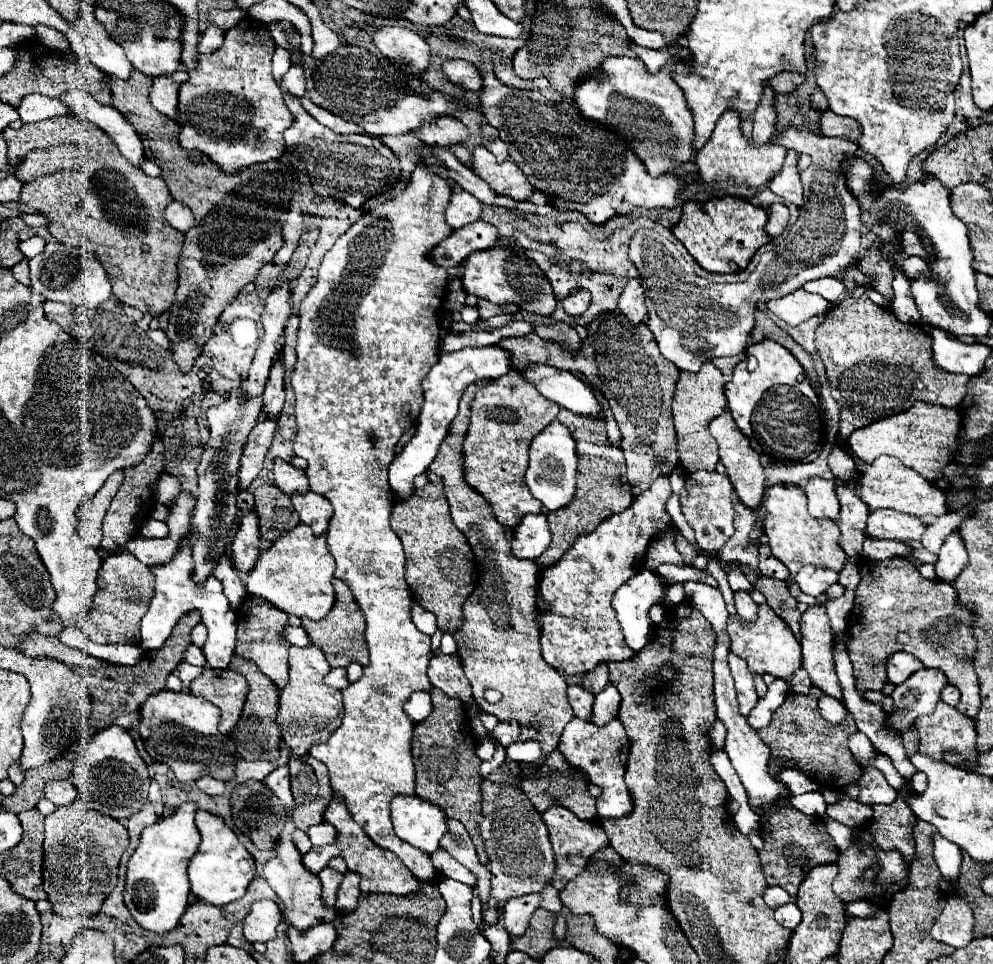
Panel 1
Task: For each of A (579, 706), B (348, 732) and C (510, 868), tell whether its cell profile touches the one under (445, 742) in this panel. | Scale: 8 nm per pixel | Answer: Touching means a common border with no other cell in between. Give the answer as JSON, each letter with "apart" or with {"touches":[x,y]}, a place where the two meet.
{"A":"apart","B":{"touches":[412,759]},"C":{"touches":[480,820]}}

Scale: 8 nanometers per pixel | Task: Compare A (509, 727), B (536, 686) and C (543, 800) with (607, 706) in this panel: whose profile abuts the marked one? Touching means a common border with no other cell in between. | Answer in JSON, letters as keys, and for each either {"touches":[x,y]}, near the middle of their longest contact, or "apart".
{"A":"apart","B":"apart","C":"apart"}

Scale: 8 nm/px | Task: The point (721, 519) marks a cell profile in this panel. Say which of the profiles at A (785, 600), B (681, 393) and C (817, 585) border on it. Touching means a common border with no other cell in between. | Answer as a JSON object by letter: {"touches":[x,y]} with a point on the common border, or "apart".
{"A":"apart","B":{"touches":[701,469]},"C":"apart"}

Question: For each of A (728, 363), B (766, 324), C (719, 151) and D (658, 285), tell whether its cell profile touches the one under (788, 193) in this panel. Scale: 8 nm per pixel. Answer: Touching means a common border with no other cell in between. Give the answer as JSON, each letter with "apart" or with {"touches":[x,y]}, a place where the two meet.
{"A":"apart","B":"apart","C":{"touches":[781,169]},"D":{"touches":[802,190]}}

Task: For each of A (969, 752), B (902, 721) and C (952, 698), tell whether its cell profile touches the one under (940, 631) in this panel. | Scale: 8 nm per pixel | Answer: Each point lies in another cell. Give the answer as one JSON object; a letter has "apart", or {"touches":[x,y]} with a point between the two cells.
{"A":{"touches":[963,713]},"B":{"touches":[939,670]},"C":{"touches":[959,691]}}

